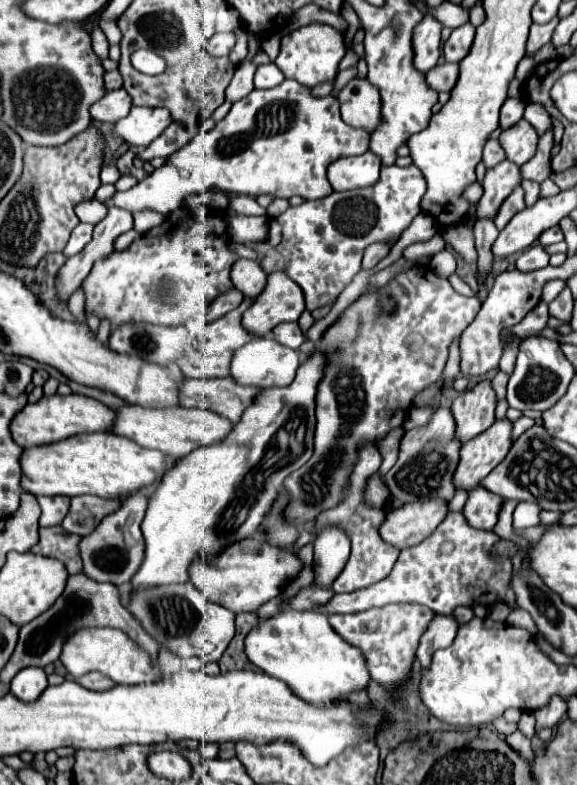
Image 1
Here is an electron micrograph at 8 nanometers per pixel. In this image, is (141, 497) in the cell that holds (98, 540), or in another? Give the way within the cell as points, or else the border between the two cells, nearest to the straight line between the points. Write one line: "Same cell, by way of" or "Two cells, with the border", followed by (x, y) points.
Same cell, by way of (98, 538)

